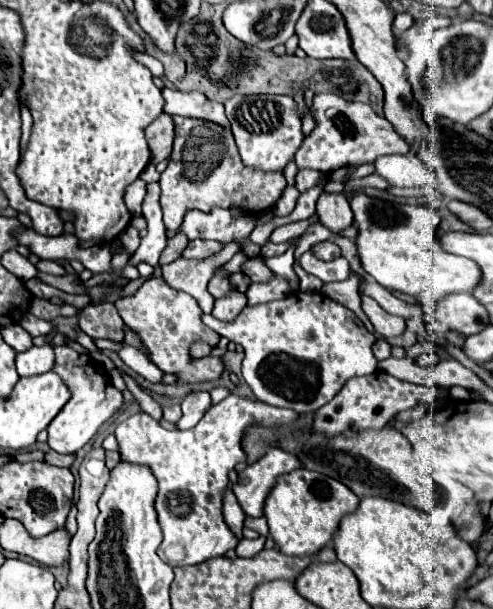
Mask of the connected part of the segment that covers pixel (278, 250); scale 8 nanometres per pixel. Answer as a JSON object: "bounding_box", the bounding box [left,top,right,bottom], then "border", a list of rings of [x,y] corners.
{"bounding_box":[261,240,293,257],"border":[[[293,240],[282,244],[274,244],[268,241],[263,247],[261,247],[261,255],[264,257],[273,257],[283,254],[291,245]]]}

